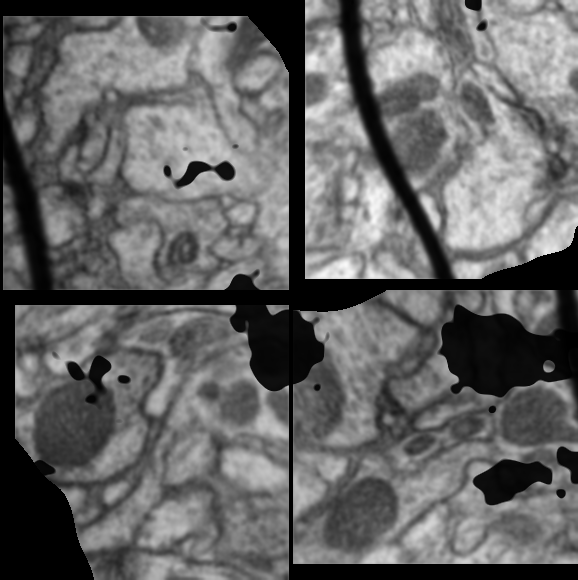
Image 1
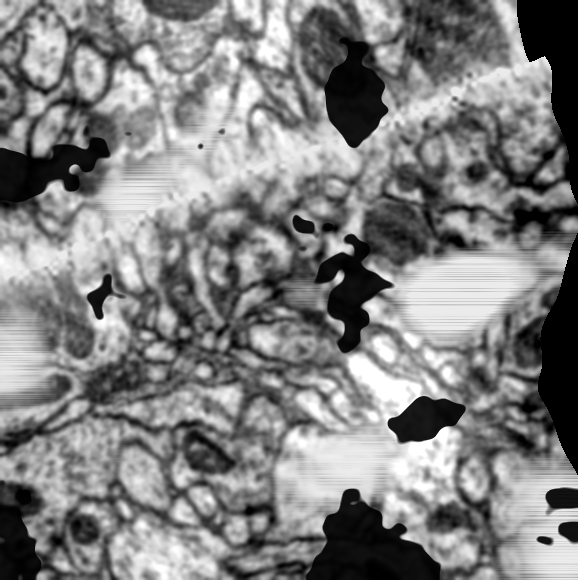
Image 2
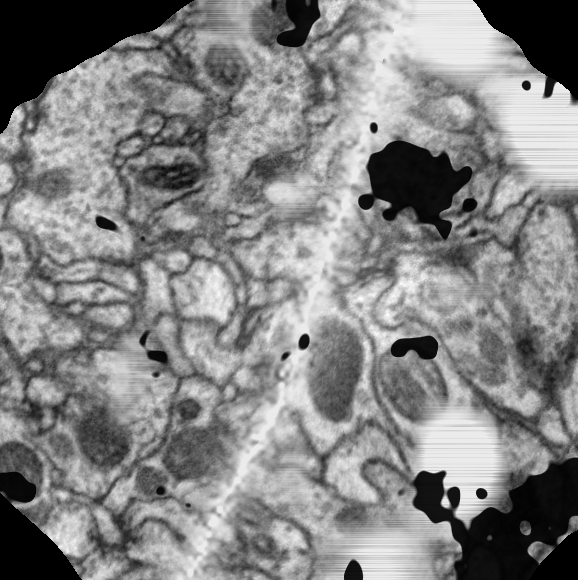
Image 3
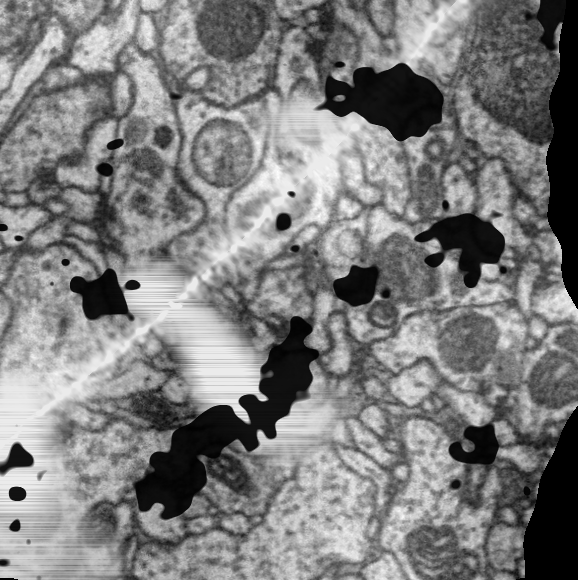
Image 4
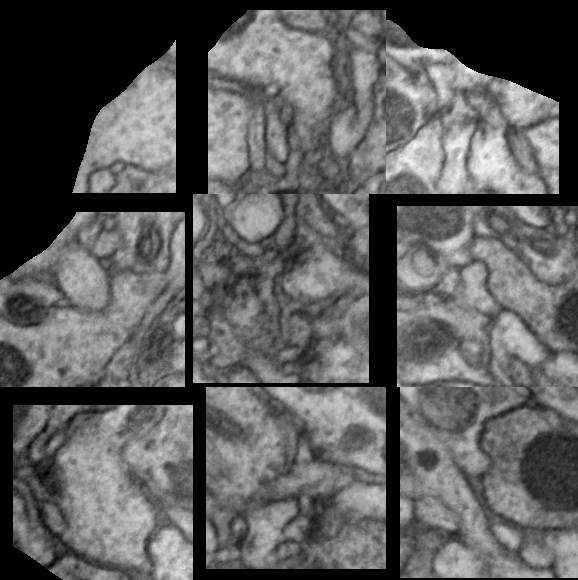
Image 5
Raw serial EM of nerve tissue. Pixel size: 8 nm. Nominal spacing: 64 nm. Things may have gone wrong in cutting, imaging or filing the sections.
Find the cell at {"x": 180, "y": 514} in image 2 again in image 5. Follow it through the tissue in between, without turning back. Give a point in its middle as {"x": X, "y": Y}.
{"x": 86, "y": 236}

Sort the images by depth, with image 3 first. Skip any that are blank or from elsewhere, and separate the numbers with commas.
3, 4, 5, 1, 2

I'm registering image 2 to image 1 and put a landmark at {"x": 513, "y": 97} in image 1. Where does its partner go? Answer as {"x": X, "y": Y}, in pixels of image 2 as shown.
{"x": 48, "y": 428}

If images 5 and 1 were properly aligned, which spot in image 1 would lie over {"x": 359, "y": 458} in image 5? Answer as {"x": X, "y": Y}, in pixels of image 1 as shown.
{"x": 283, "y": 429}

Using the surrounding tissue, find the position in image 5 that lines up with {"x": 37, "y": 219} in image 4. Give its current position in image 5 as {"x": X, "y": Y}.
{"x": 285, "y": 505}

